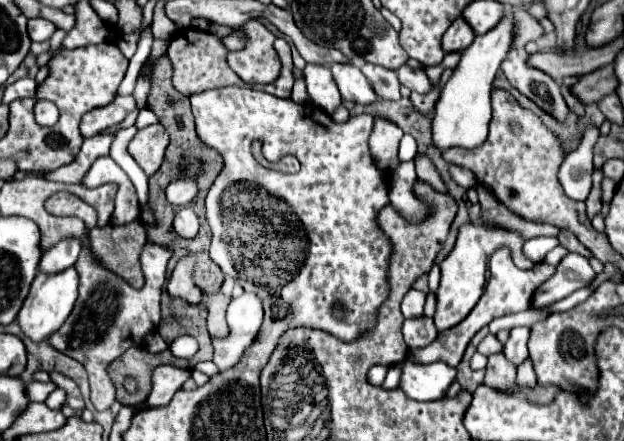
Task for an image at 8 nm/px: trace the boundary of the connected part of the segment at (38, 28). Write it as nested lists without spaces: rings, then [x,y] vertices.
[[[32,18],[28,20],[28,34],[34,42],[42,42],[42,40],[48,40],[52,34],[54,34],[56,26],[50,22],[50,20],[44,20],[44,18]]]

